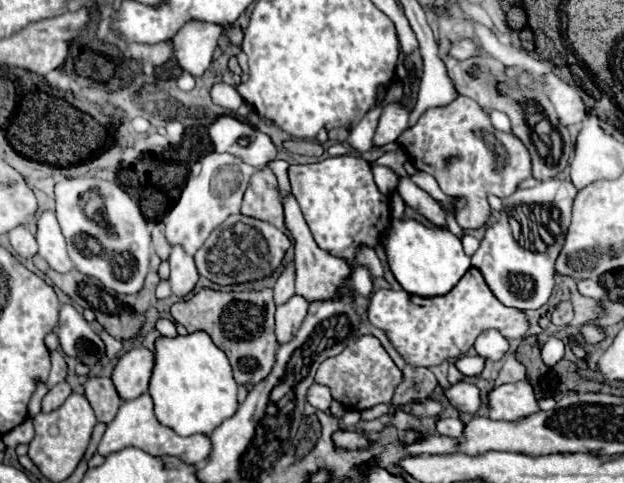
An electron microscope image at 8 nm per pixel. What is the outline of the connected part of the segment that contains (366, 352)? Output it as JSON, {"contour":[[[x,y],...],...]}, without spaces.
{"contour":[[[363,336],[361,340],[353,342],[349,348],[345,348],[339,356],[325,360],[319,370],[315,380],[319,384],[325,384],[331,388],[333,398],[339,400],[345,408],[349,410],[367,410],[379,402],[389,404],[395,386],[401,382],[401,372],[389,358],[389,354],[383,350],[377,338],[373,336]]]}

